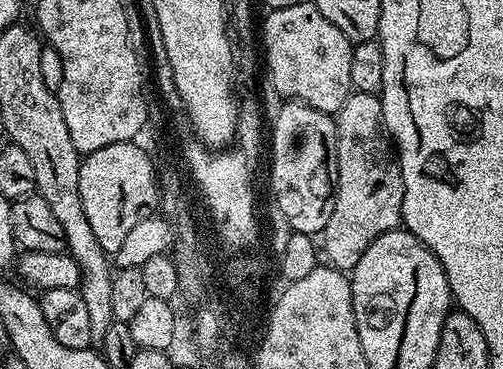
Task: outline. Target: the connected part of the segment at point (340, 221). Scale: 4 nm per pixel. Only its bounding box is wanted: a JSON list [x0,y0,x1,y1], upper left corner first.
[320,90,404,272]

